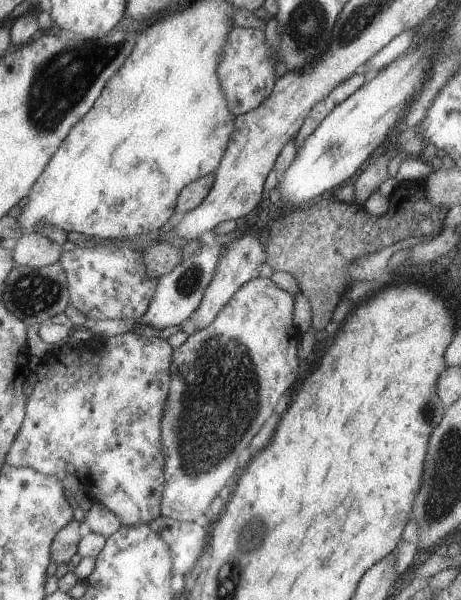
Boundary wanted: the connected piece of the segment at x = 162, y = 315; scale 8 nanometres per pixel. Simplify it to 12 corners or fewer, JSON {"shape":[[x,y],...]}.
{"shape":[[201,244],[160,276],[139,325],[166,329],[191,317],[220,245]]}

